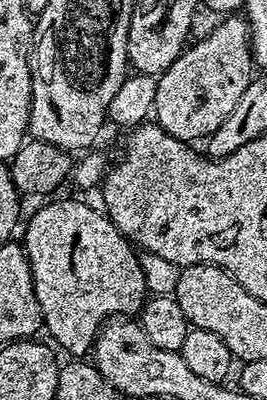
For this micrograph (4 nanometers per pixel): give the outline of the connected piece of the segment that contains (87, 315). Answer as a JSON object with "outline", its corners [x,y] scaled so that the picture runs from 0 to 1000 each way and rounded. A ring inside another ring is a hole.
{"outline":[[[225,495],[154,508],[105,563],[97,550],[82,618],[120,668],[161,818],[210,848],[213,873],[243,870],[258,893],[315,895],[341,883],[393,800],[521,783],[562,723],[513,623],[371,518],[210,498]]]}

